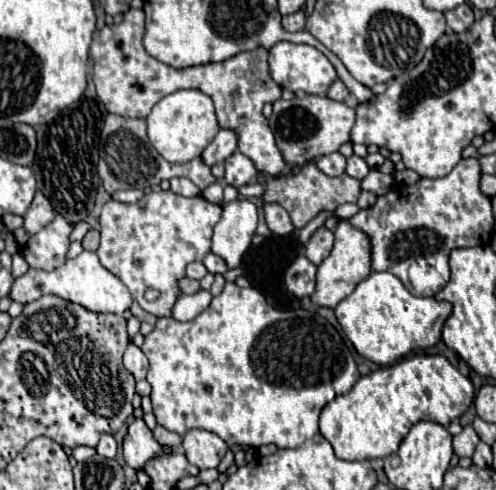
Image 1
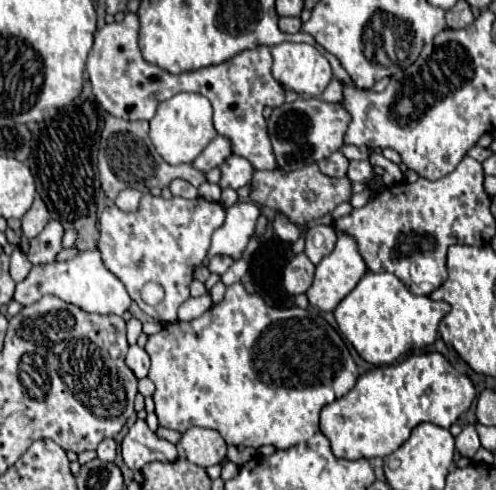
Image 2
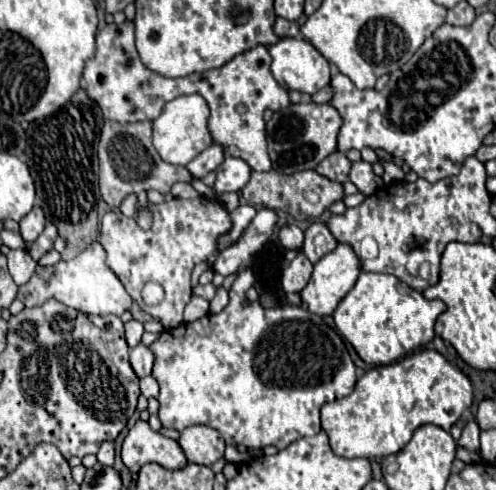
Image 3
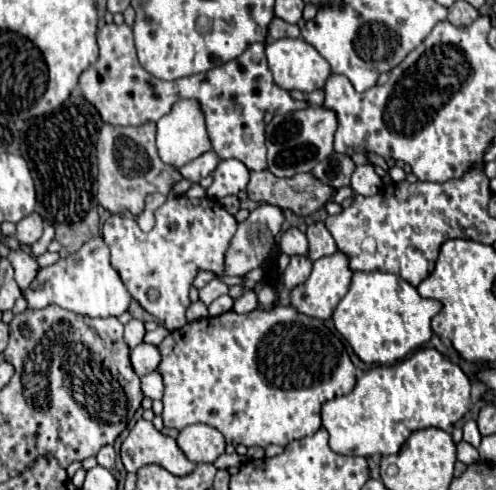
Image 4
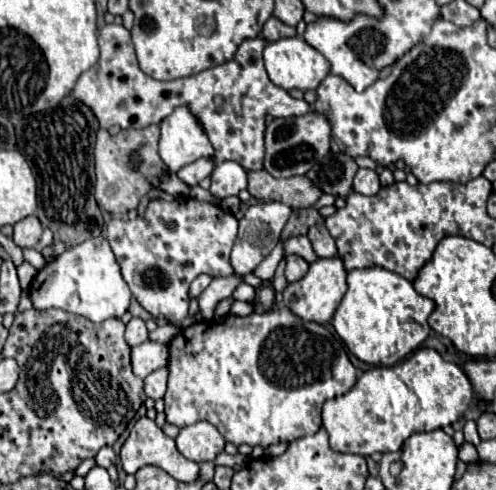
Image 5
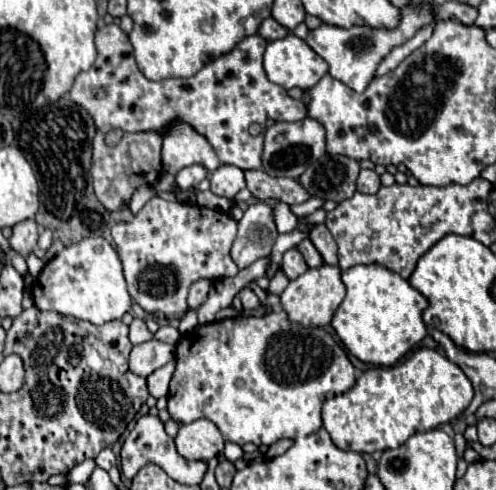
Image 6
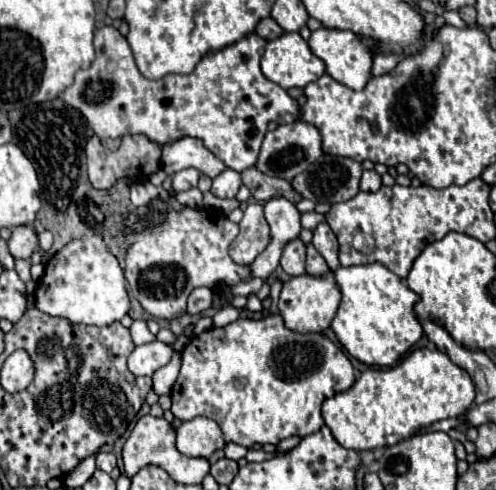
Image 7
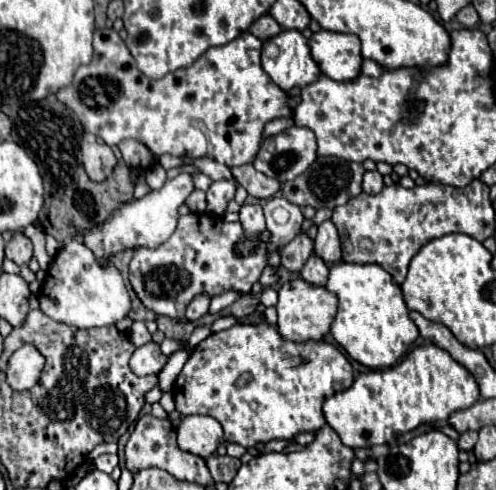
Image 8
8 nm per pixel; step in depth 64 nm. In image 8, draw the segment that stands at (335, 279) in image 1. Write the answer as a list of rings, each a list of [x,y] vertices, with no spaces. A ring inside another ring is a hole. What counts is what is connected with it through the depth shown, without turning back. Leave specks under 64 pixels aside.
[[[302,280],[286,282],[278,292],[278,332],[284,340],[292,342],[308,342],[308,340],[322,340],[330,324],[336,316],[336,296],[330,294],[326,288],[314,288]]]

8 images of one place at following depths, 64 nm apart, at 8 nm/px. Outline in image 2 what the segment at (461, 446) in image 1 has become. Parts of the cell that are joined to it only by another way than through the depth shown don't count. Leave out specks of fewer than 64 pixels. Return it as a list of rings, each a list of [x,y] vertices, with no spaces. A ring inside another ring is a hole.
[[[470,424],[462,430],[462,434],[456,438],[456,450],[466,456],[466,458],[472,458],[480,448],[480,440],[478,440],[478,432],[476,428]]]

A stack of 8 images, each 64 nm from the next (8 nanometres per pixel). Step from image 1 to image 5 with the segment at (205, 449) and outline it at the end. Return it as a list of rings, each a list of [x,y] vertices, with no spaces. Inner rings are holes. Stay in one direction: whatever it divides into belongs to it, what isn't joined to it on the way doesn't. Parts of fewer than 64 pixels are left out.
[[[204,420],[180,428],[180,434],[176,436],[176,446],[180,454],[198,464],[214,460],[224,450],[224,444],[226,440],[222,438],[222,434]]]

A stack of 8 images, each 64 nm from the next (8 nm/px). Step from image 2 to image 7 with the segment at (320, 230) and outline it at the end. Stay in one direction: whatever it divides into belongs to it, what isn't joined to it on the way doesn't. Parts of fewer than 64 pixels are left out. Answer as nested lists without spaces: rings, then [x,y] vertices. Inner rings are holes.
[[[322,222],[322,224],[316,226],[312,244],[322,254],[322,258],[330,266],[330,270],[336,270],[340,266],[340,260],[338,260],[338,240],[336,240],[332,228],[328,228],[328,222]]]

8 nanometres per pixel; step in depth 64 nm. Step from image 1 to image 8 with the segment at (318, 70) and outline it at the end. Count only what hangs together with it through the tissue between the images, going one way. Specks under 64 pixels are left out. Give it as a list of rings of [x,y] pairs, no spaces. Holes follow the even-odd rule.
[[[282,30],[278,36],[264,42],[262,68],[284,92],[288,92],[294,86],[302,88],[306,84],[312,84],[320,76],[320,68],[316,66],[316,62],[310,56],[310,46],[308,46],[306,38],[302,36],[302,32],[298,32],[298,30]]]

